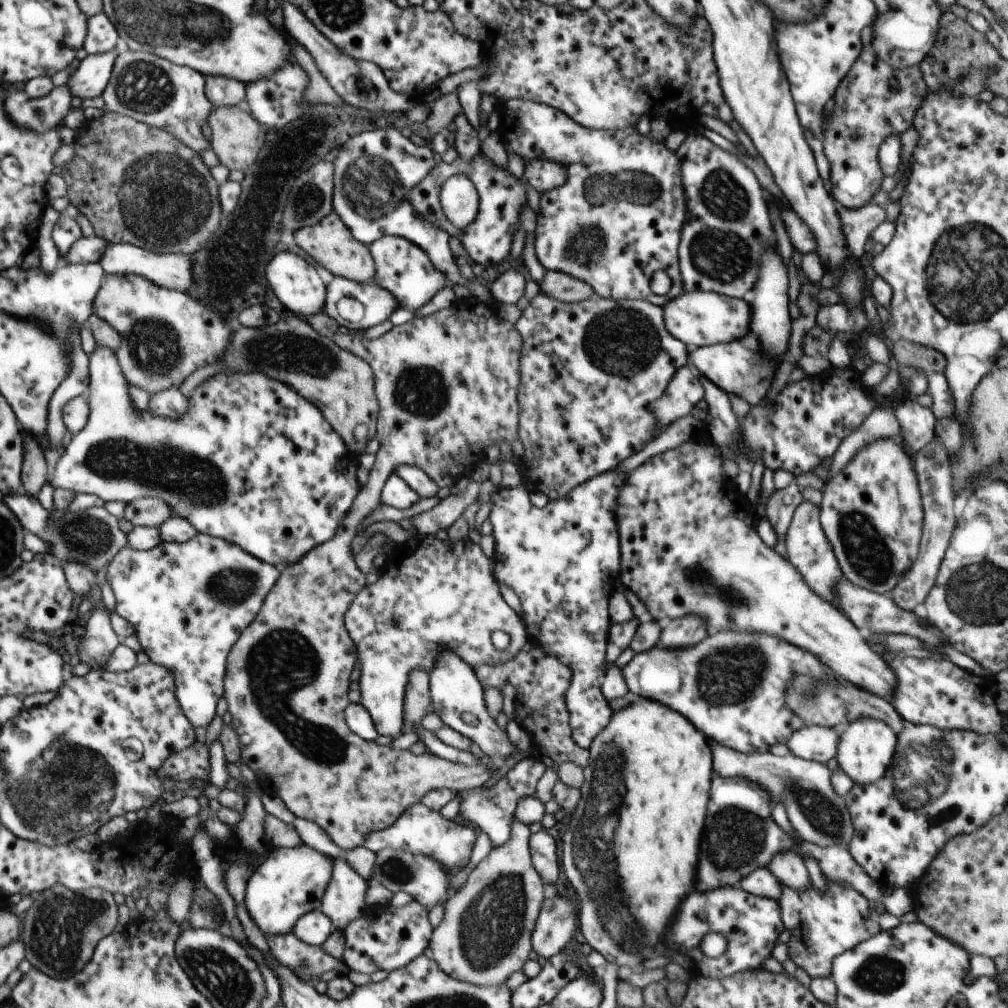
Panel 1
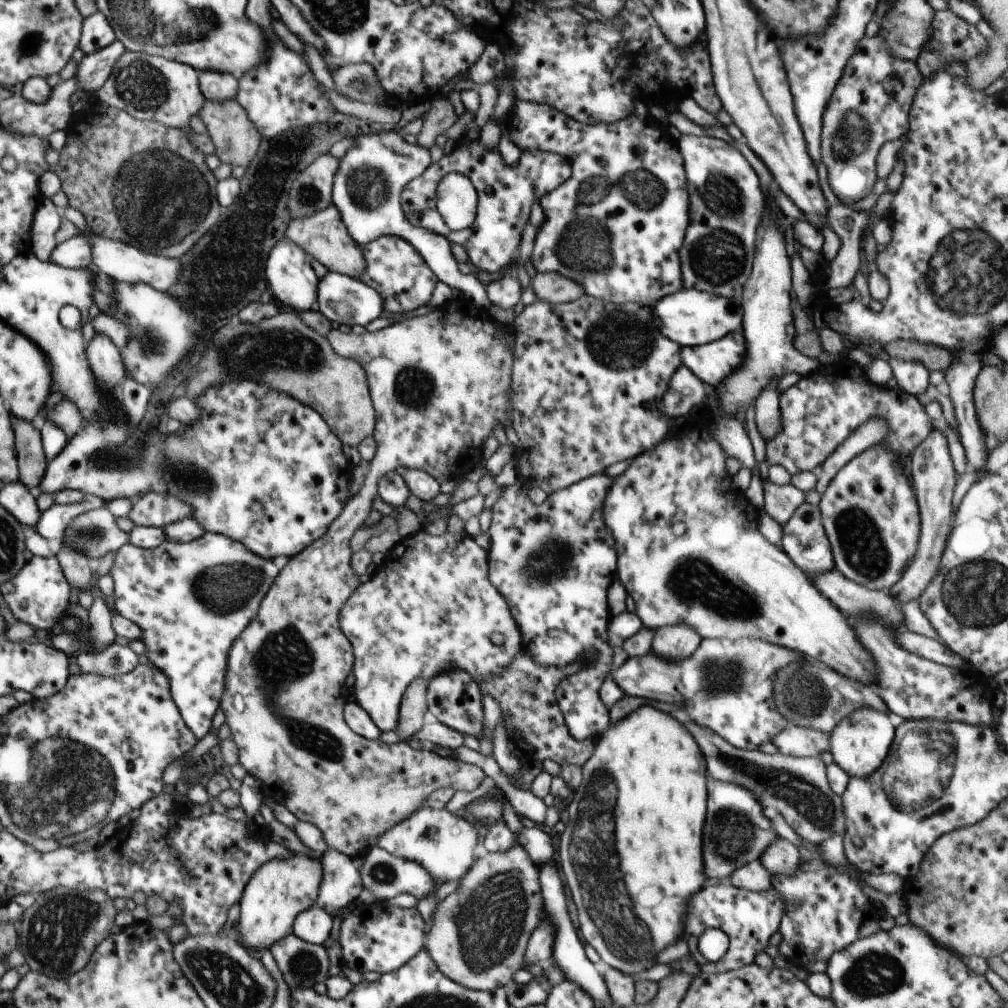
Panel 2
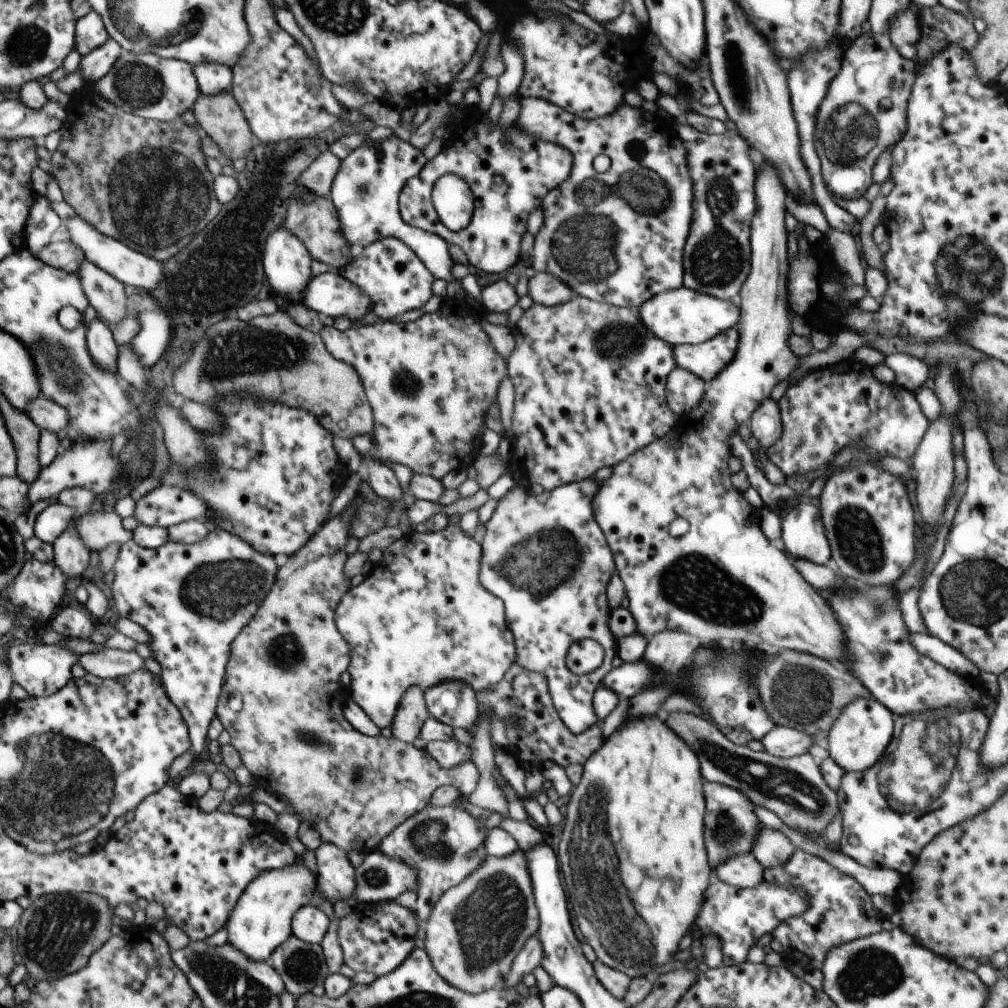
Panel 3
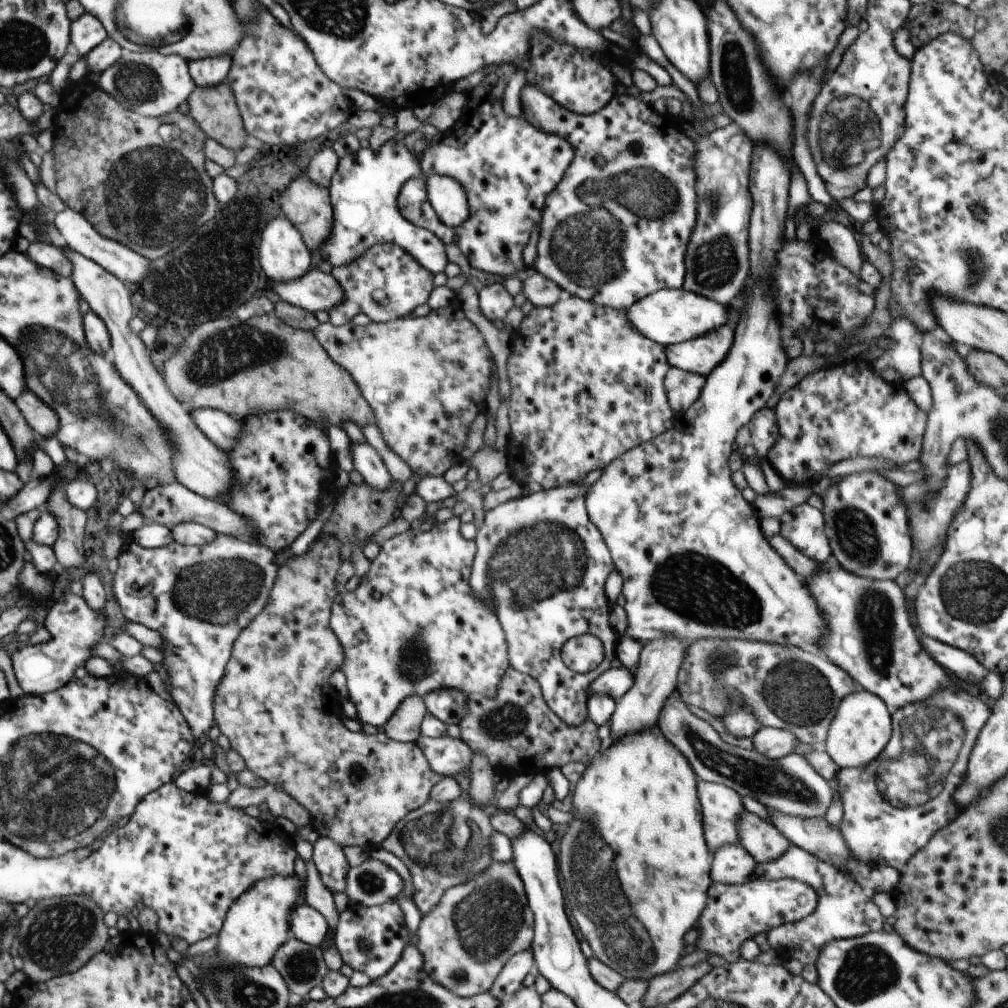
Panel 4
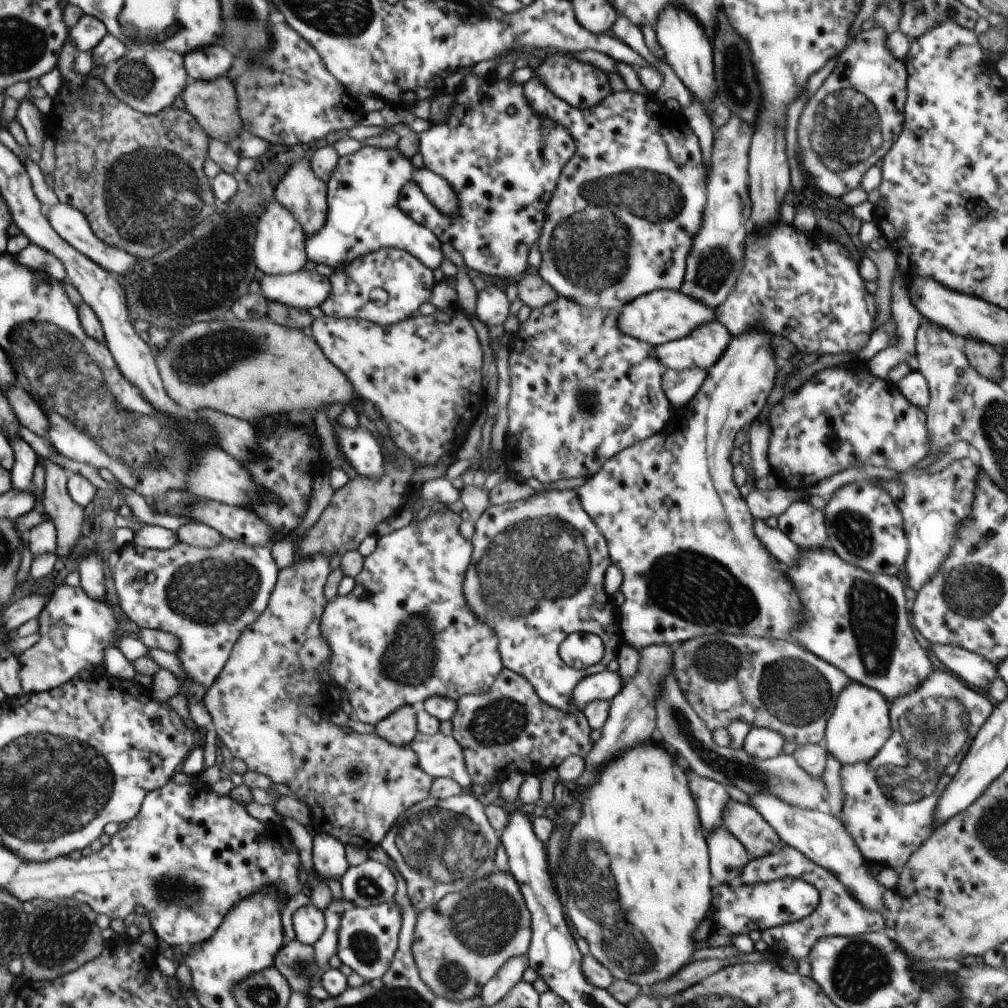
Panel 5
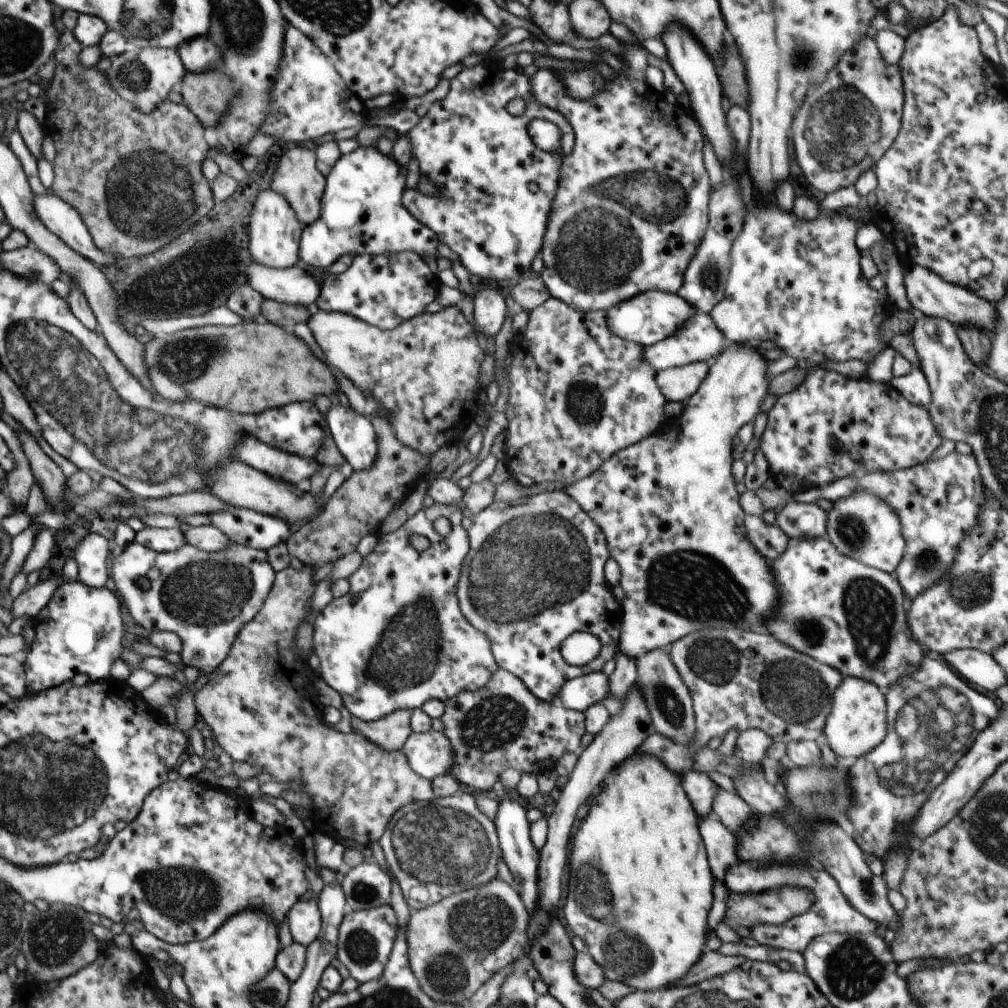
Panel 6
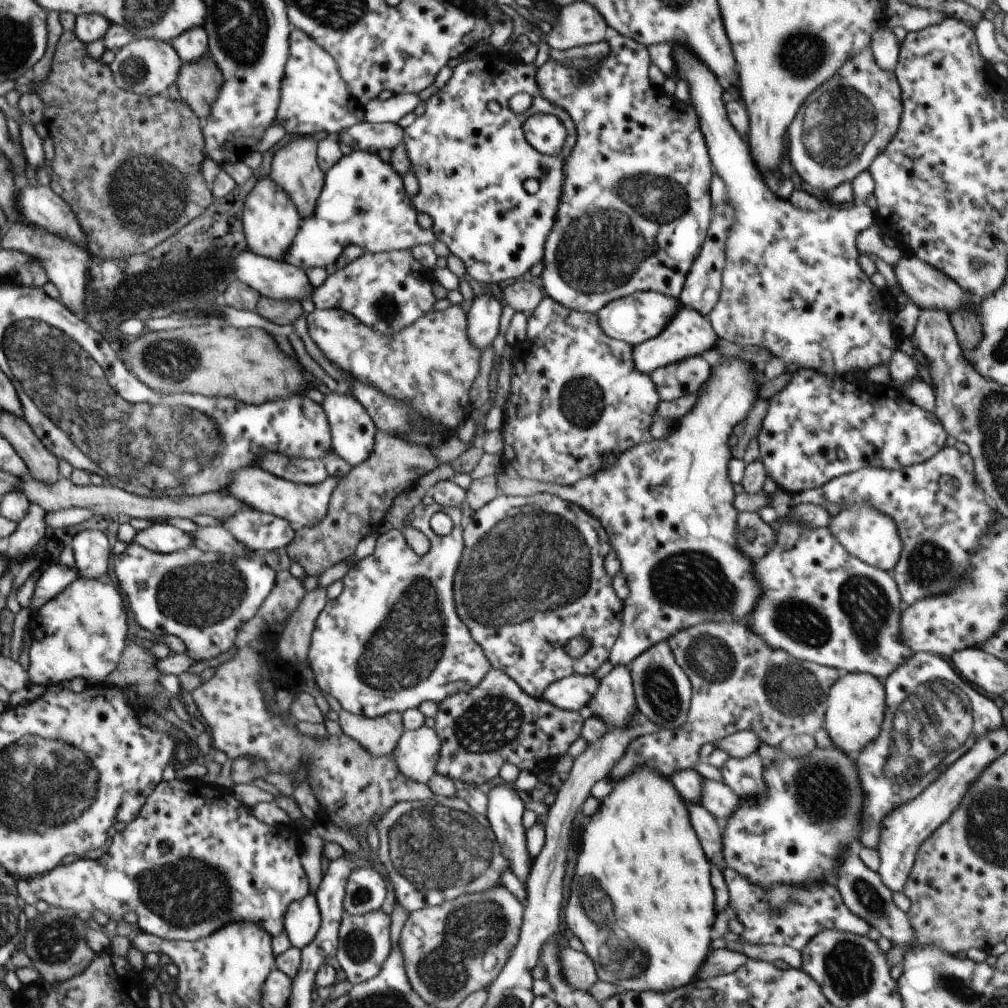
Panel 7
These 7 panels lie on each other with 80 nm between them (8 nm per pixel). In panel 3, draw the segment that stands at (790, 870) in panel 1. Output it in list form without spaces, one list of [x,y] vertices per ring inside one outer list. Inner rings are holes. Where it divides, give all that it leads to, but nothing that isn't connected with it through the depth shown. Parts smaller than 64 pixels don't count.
[[[762,826],[751,852],[765,869],[776,869],[792,858],[796,848],[781,831]]]

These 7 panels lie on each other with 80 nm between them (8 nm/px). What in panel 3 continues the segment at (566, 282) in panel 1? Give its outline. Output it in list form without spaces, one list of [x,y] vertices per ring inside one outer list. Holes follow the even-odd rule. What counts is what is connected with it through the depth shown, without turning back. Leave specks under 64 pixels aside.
[[[536,273],[529,280],[529,296],[534,303],[551,307],[569,301],[576,296],[564,281],[550,273]]]

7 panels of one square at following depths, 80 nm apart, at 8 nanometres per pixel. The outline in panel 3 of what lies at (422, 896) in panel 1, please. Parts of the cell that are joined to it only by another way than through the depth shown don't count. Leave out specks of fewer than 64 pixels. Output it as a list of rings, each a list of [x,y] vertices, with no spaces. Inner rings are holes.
[[[378,849],[365,854],[364,861],[355,868],[356,900],[368,904],[394,901],[402,892],[417,892],[417,870],[397,861]]]

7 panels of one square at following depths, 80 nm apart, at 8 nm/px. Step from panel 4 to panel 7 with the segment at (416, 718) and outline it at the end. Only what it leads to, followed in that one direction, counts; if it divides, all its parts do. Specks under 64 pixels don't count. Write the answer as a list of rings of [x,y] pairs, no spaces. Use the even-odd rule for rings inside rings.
[[[342,710],[338,716],[343,735],[358,742],[372,756],[390,755],[405,732],[400,712],[369,718]]]

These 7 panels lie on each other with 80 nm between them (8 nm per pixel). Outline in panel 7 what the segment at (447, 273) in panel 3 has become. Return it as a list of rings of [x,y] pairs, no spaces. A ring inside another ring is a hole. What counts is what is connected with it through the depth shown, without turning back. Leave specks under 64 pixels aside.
[[[353,151],[348,156],[342,156],[336,165],[325,173],[325,182],[322,193],[318,196],[314,214],[308,218],[301,218],[300,228],[292,238],[290,248],[286,250],[288,254],[284,256],[284,262],[304,270],[314,267],[326,269],[330,264],[335,264],[344,249],[350,245],[363,248],[365,253],[409,250],[419,244],[431,246],[436,242],[436,236],[432,229],[424,230],[418,225],[417,216],[418,213],[404,189],[403,178],[396,174],[391,162],[384,162],[379,154]]]

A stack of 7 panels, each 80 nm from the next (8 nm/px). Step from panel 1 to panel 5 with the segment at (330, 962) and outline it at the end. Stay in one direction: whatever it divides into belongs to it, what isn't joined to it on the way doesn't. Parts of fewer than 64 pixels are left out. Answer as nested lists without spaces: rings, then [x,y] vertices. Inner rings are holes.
[[[298,939],[287,940],[276,954],[273,965],[288,981],[291,990],[300,993],[309,986],[316,970],[313,946]]]

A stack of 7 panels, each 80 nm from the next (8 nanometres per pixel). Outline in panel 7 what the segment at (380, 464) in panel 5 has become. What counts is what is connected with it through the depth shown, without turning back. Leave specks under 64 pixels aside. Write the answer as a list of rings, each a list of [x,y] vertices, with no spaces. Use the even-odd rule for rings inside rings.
[[[336,392],[324,395],[324,401],[321,405],[330,424],[333,453],[344,459],[351,467],[365,462],[366,458],[372,454],[377,432],[377,428],[366,408],[352,395]]]

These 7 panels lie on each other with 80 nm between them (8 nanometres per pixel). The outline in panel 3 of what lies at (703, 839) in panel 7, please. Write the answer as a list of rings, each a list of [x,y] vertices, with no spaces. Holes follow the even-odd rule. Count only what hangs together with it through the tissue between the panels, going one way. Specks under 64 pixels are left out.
[[[748,853],[729,858],[720,865],[720,870],[716,870],[716,874],[720,881],[745,889],[762,884],[765,880],[763,877],[765,870],[757,862],[757,858],[752,853]]]

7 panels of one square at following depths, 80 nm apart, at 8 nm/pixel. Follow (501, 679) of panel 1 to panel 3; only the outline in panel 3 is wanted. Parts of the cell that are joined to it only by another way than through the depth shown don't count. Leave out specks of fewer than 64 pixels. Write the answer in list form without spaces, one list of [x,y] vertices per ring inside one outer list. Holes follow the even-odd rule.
[[[516,660],[498,684],[478,691],[476,696],[479,718],[486,709],[491,710],[493,745],[512,752],[527,773],[541,773],[546,761],[561,767],[583,765],[604,741],[601,726],[594,725],[579,735],[572,734],[554,706],[545,674],[525,669]]]

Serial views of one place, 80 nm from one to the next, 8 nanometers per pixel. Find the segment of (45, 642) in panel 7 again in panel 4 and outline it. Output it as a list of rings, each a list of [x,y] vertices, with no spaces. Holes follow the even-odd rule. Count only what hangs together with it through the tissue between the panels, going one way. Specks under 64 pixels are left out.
[[[70,592],[55,602],[54,606],[50,606],[44,626],[51,634],[51,639],[47,643],[25,644],[23,648],[11,654],[18,684],[25,694],[30,696],[42,696],[58,690],[73,680],[74,670],[78,666],[86,667],[90,660],[90,648],[102,636],[104,618],[100,612],[94,612],[94,608],[84,597]]]

